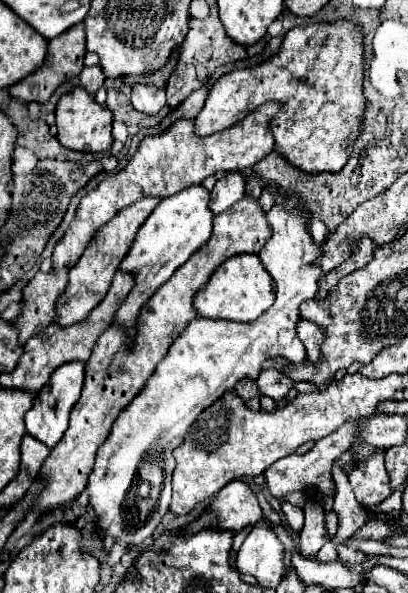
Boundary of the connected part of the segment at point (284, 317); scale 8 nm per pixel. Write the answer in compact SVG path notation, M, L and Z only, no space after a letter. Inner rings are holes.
M286 194L284 202L274 204L266 216L272 226L272 236L258 256L262 258L266 270L274 278L276 302L262 316L258 316L258 320L246 322L246 324L228 322L228 320L196 318L186 328L186 332L178 340L174 340L166 358L156 366L154 374L146 382L142 392L120 412L106 444L102 444L102 448L98 448L96 464L94 464L94 470L88 480L90 504L98 516L98 524L96 524L98 530L102 532L102 528L110 528L110 536L114 536L114 540L124 540L128 546L140 546L144 542L144 538L152 536L154 528L160 524L162 516L166 514L166 510L170 506L170 494L172 494L170 478L172 478L172 470L176 466L172 452L176 446L180 446L184 442L188 428L194 424L194 420L198 418L198 414L204 408L208 408L214 400L218 400L224 394L224 390L234 388L238 380L258 378L258 374L262 370L262 362L268 358L286 356L286 360L290 360L292 364L302 364L306 360L304 344L300 342L300 338L296 334L296 322L300 320L300 304L304 300L314 298L318 292L316 282L318 282L322 270L314 262L322 256L322 248L314 242L314 238L310 234L308 224L312 220L312 212L300 202L298 194ZM152 460L160 462L160 468L164 470L164 480L160 484L158 496L146 500L138 494L138 488L142 482L140 470L144 466L142 462L152 462Z

